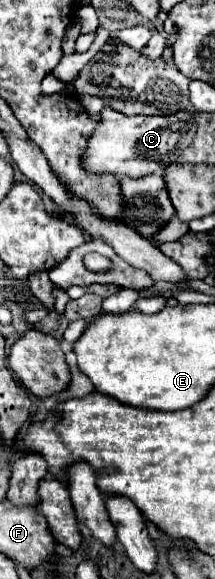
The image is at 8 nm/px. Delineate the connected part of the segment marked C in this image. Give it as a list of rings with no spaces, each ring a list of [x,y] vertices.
[[[103,108],[99,126],[89,140],[89,148],[83,154],[83,168],[93,174],[111,172],[115,176],[141,178],[153,172],[161,172],[163,166],[177,162],[183,150],[193,142],[197,122],[189,112],[177,112],[169,116],[123,116],[115,110]]]

